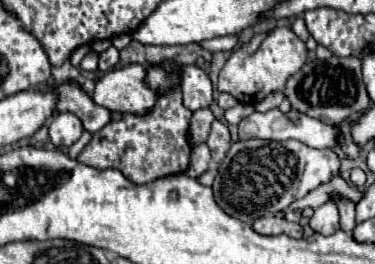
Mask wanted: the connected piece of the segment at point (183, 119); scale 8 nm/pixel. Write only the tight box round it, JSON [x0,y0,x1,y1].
[78,91,192,183]

